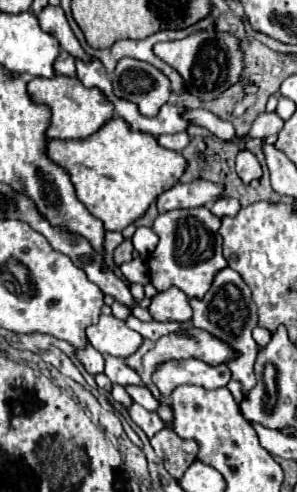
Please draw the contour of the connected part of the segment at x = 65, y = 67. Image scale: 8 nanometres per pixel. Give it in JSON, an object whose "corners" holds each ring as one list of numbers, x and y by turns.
{"corners":[[60,51,60,57,56,59,56,65,54,65,54,71,58,75,66,75,66,77,74,77,76,75,76,67,74,67,74,59,66,53,66,51]]}

